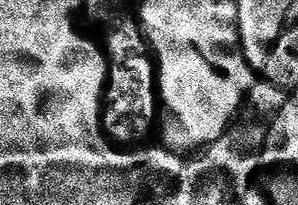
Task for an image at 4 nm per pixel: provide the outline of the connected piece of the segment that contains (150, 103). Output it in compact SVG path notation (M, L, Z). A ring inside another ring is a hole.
M132 54L121 55L118 66L109 66L101 93L95 115L97 129L105 143L110 143L114 150L134 154L151 153L163 147L166 129L163 83L161 67L155 60L137 59Z

